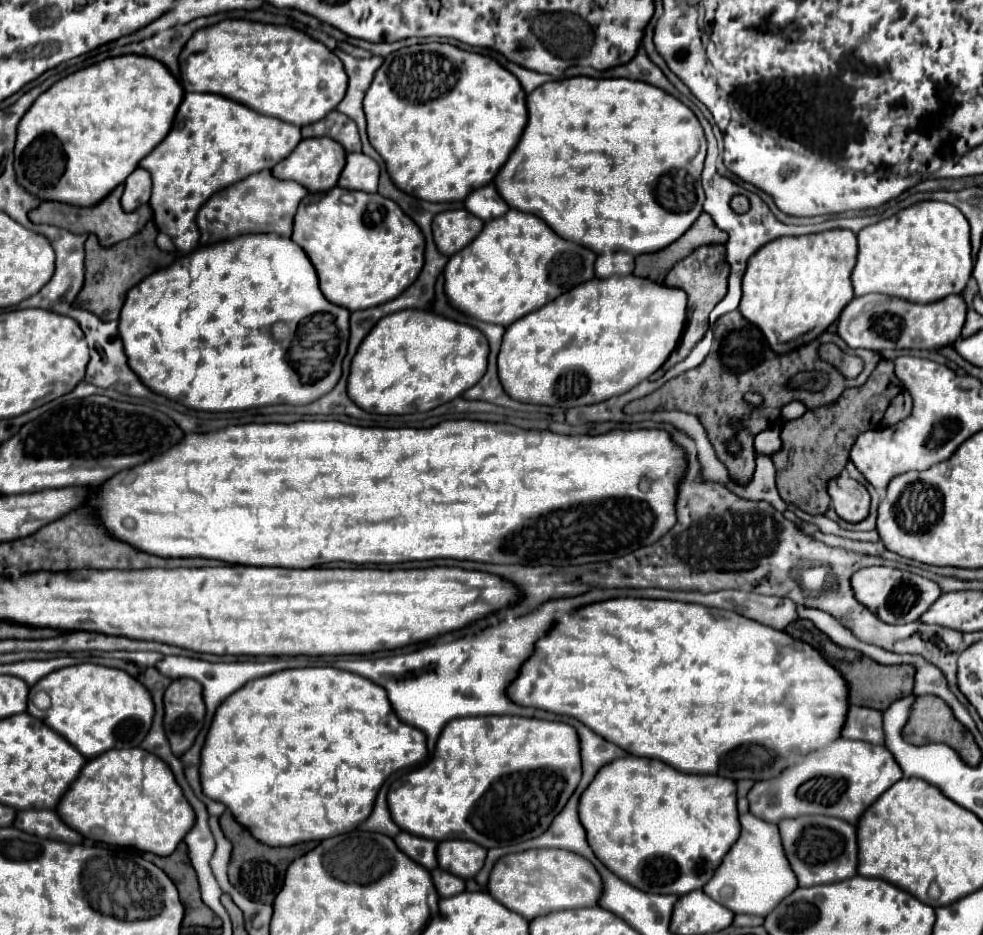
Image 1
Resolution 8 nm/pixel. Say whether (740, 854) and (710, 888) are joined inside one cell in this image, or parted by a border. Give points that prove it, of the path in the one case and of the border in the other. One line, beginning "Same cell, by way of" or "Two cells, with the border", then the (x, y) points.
Same cell, by way of (730, 870)

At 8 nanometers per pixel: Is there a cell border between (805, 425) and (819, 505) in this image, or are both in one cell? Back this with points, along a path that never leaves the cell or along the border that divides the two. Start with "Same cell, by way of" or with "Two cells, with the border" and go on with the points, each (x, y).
Same cell, by way of (800, 457), (807, 486)

